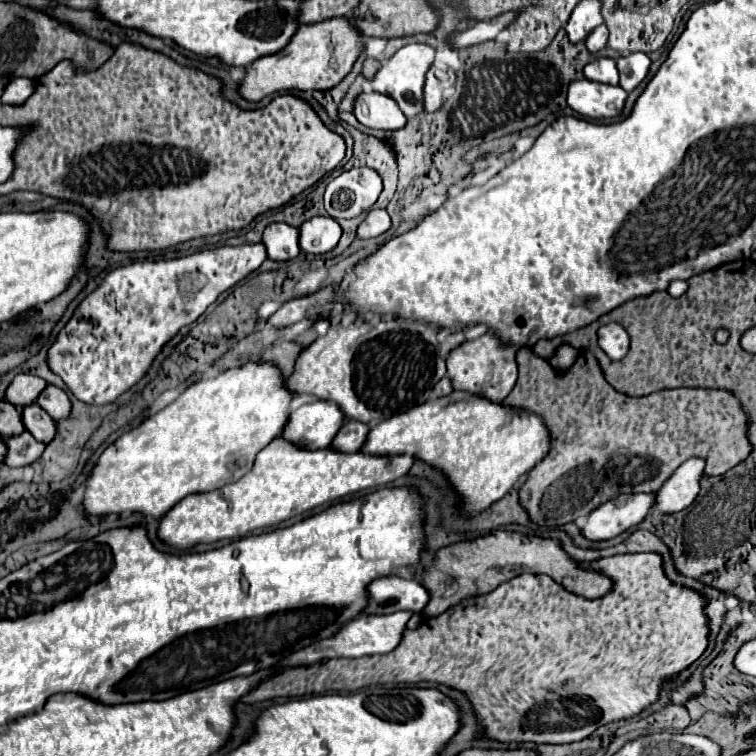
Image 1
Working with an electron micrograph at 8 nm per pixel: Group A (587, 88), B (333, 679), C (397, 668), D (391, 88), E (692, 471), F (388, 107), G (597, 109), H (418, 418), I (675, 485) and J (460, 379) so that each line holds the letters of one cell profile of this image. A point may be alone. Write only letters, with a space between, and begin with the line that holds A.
A G
B C
D
E I
F
H
J

